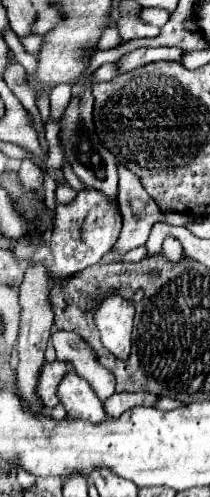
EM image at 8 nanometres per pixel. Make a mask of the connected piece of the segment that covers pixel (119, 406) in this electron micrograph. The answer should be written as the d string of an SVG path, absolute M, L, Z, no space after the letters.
M114 393L106 403L104 403L104 409L106 413L112 417L112 419L118 419L124 411L136 407L136 405L156 405L160 397L158 395L152 395L152 393Z

